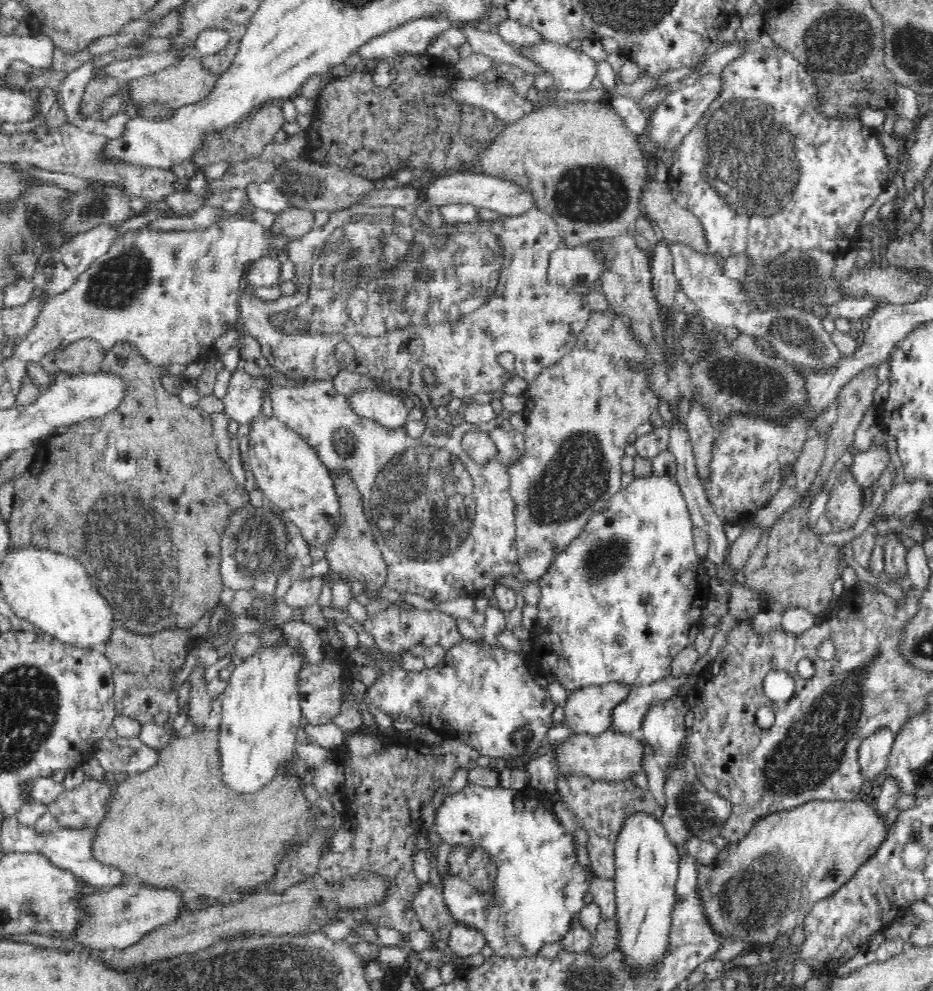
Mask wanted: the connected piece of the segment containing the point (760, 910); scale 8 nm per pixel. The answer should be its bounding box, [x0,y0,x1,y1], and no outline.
[697,793,890,948]

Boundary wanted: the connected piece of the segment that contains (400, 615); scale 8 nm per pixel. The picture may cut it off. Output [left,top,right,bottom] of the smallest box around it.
[361,607,464,655]

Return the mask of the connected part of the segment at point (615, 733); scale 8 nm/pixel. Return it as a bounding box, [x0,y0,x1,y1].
[554,727,653,782]

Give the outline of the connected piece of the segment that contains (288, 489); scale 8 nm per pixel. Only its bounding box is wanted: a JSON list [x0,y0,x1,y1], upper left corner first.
[247,415,344,552]

